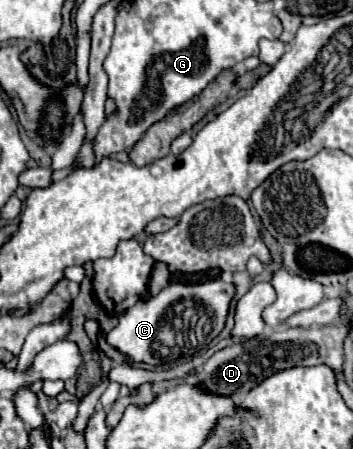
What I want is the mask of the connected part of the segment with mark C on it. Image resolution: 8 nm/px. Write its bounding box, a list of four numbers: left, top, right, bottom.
[106,280,236,366]

